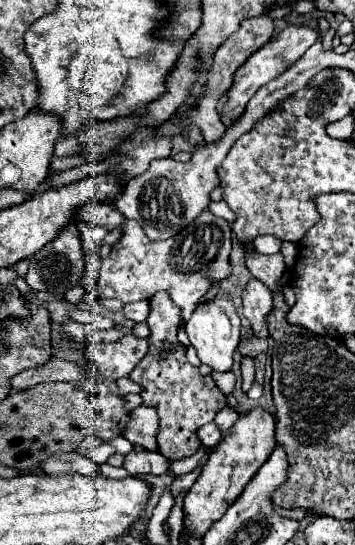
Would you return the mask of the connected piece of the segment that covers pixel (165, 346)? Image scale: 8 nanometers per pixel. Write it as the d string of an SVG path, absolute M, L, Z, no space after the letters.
M158 291L150 299L150 315L146 319L150 327L148 355L136 365L132 371L132 381L140 383L144 391L140 393L144 405L156 407L160 417L158 429L158 447L166 459L184 459L198 451L200 441L196 437L196 429L210 423L214 415L228 405L226 397L218 391L214 379L210 375L202 375L196 367L192 367L186 359L186 347L178 341L178 325L180 325L180 307L172 301L172 297L164 291Z

